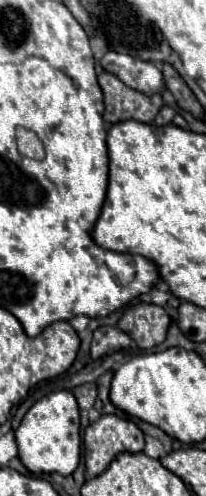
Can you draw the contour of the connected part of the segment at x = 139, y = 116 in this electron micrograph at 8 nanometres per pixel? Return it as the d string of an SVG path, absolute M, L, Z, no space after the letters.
M101 73L99 85L103 89L105 113L103 119L107 125L117 121L135 119L141 123L153 123L159 109L163 107L161 95L145 95L127 85L123 85L115 75Z

